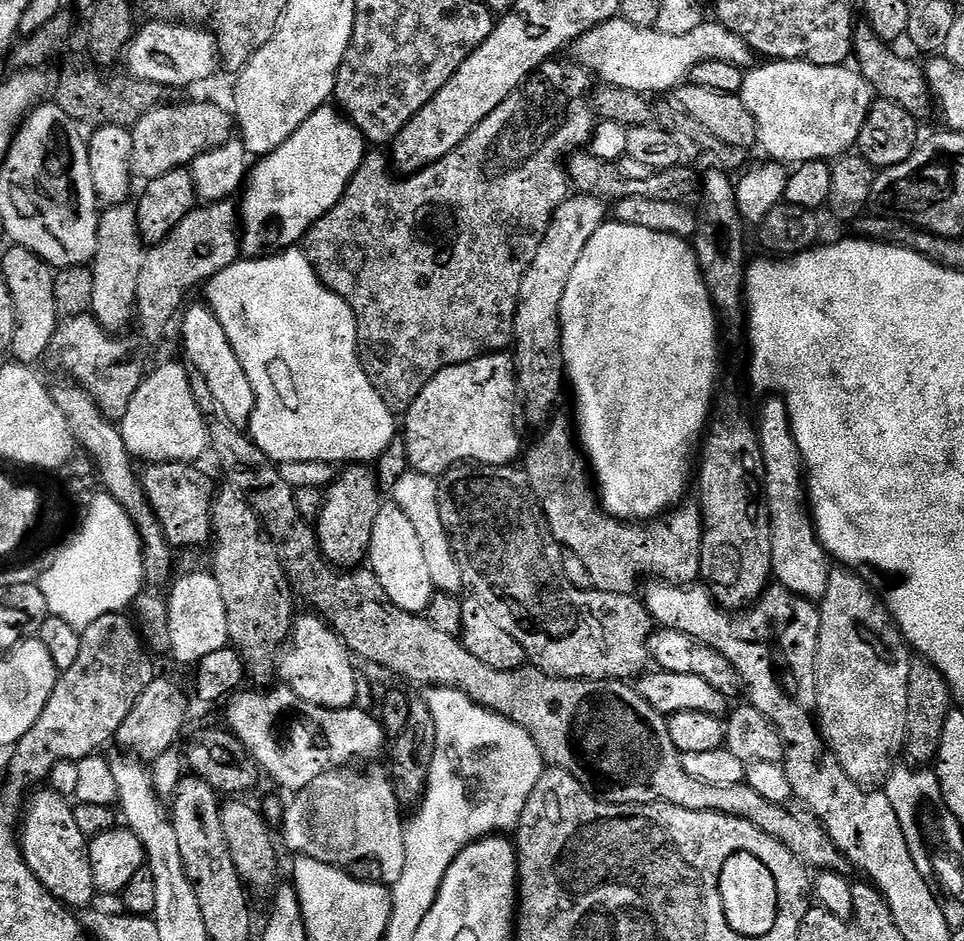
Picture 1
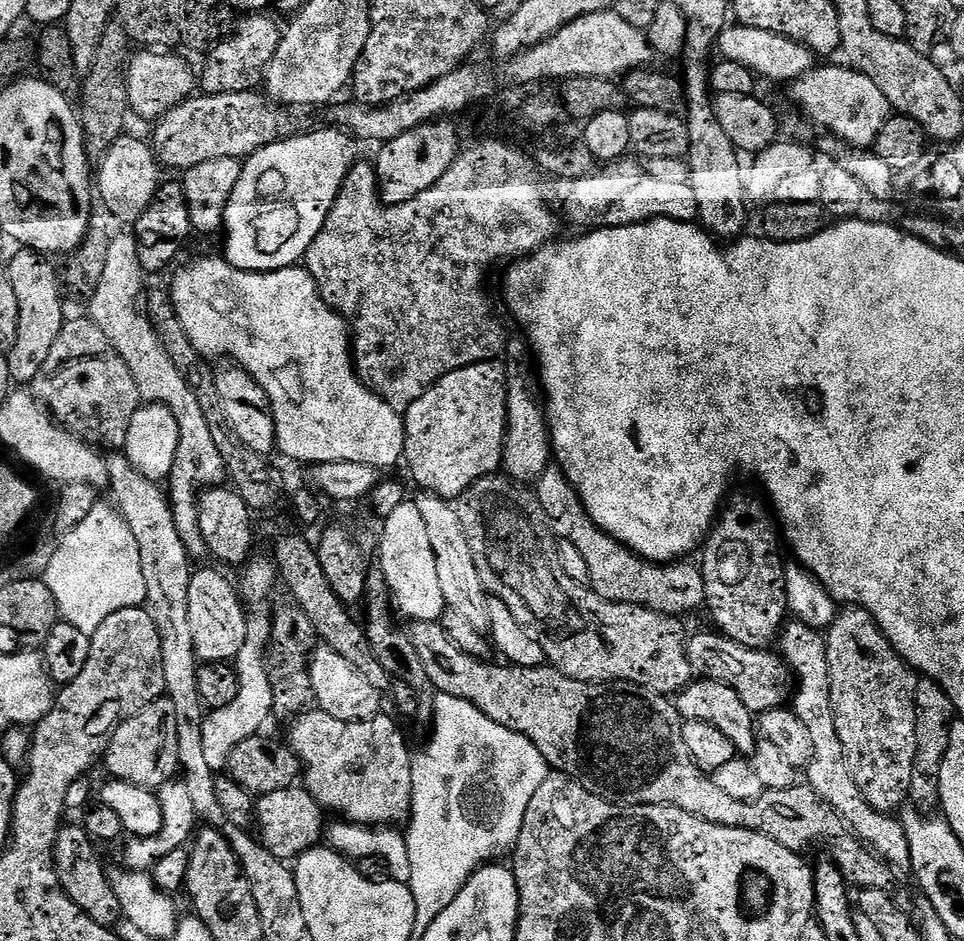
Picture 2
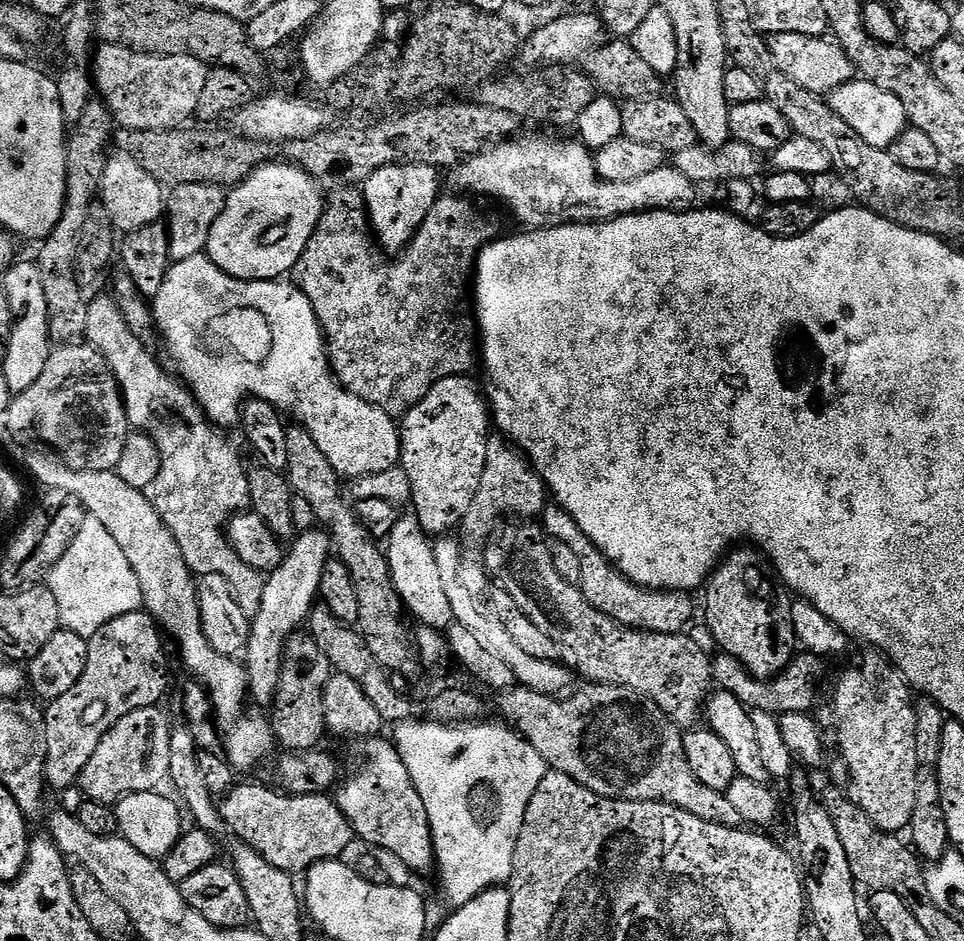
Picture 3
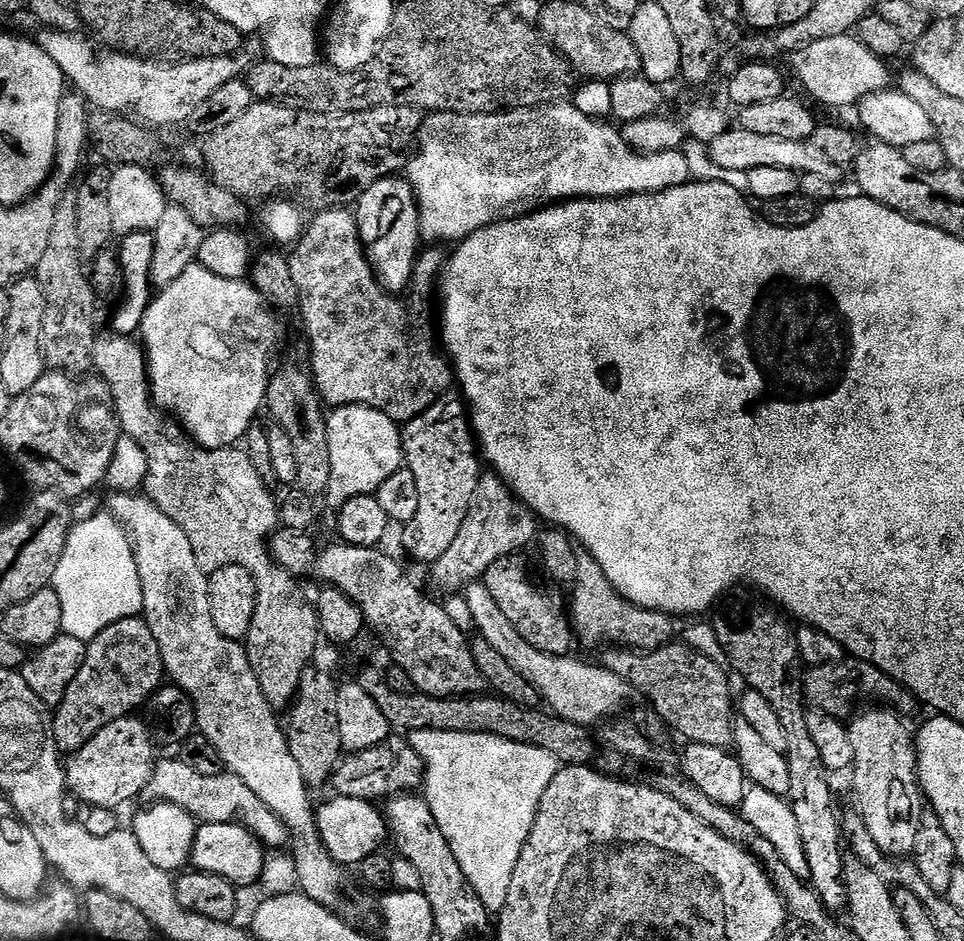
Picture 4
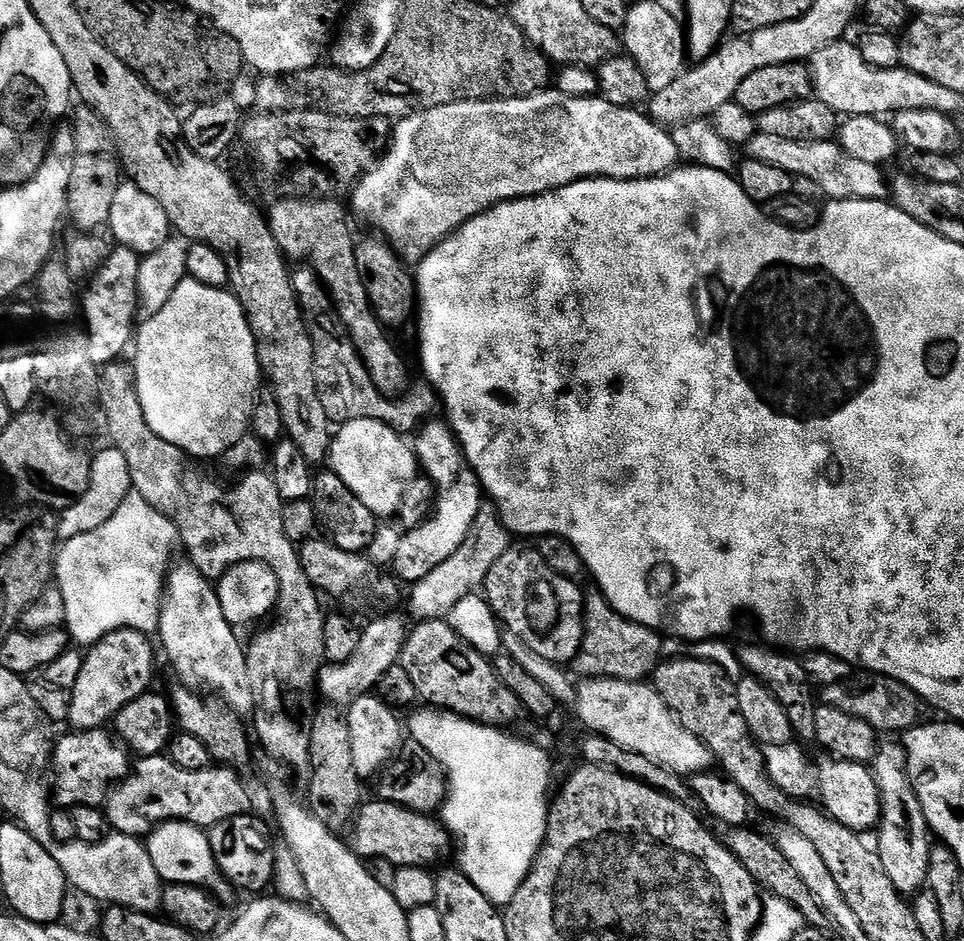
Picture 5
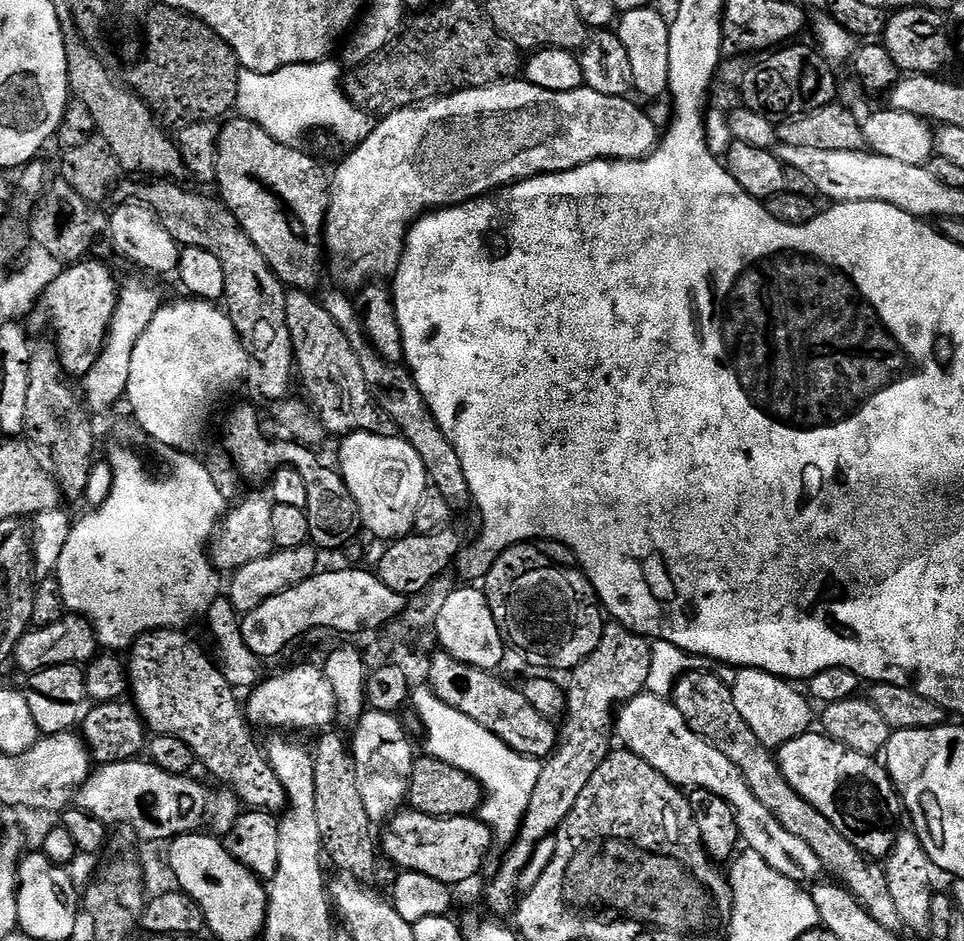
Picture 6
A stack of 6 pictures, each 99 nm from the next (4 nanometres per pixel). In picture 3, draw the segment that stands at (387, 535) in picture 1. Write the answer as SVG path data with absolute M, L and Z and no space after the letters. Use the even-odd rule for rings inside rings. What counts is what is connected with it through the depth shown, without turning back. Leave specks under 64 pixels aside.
M408 514L408 516L399 517L386 540L386 555L388 557L388 565L391 568L392 581L395 584L396 592L400 596L401 602L405 609L412 615L412 613L420 620L425 627L434 628L437 630L446 630L453 624L453 610L450 607L450 602L447 601L446 590L441 586L441 579L439 577L439 569L437 558L434 556L434 546L429 540L427 533L420 524L420 520L415 515Z

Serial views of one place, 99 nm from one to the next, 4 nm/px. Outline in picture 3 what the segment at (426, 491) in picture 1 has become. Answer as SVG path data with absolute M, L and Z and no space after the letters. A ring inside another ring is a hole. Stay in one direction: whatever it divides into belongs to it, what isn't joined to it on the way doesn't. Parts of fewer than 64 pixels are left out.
M452 538L437 539L433 552L437 558L441 586L446 590L447 601L453 610L453 621L466 626L466 630L471 630L476 635L476 640L480 641L487 652L495 654L501 662L506 662L506 666L514 670L517 685L547 696L567 693L573 687L573 673L556 660L531 657L530 654L526 654L526 650L522 650L522 646L518 646L518 642L514 642L510 630L506 630L506 622L502 622L496 609L494 588L488 573L484 571L483 563L476 561L475 564L470 557L464 556L458 541L448 539Z

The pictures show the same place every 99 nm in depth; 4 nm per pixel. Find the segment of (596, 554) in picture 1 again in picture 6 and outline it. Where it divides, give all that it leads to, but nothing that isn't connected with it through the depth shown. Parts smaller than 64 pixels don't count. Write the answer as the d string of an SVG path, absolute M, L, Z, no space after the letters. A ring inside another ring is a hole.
M615 622L605 623L604 633L602 634L602 642L598 642L597 649L594 650L594 654L590 654L590 658L586 658L580 665L572 669L570 673L570 679L572 681L566 684L566 695L568 698L568 710L564 714L562 721L562 727L559 729L560 742L557 744L555 751L552 752L551 756L547 760L543 761L540 765L540 773L538 774L538 782L534 786L534 794L530 794L530 806L526 810L524 815L524 821L520 827L520 834L512 841L510 847L507 849L508 857L500 864L500 869L496 872L496 877L488 884L488 908L487 911L492 914L500 914L496 912L508 912L513 911L514 905L518 900L518 891L516 892L516 883L520 880L520 875L524 872L524 867L532 860L532 855L536 852L536 847L543 842L544 839L551 837L553 834L559 830L562 826L562 822L566 822L566 814L570 814L570 810L574 810L574 802L578 802L578 797L582 794L582 790L586 787L586 782L590 782L590 777L594 775L594 770L598 770L598 766L602 766L602 762L608 756L608 753L613 751L614 744L614 717L617 715L618 706L623 706L630 700L636 699L637 696L641 695L647 689L648 679L650 678L650 662L652 661L652 644L650 643L649 637L640 636L636 632L631 632L631 630L626 627L625 624L617 624Z

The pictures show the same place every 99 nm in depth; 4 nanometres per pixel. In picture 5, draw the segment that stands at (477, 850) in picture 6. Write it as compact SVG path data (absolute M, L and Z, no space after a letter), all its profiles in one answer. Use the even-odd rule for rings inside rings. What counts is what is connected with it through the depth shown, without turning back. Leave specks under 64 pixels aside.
M379 798L370 800L361 803L350 828L350 847L365 861L386 858L386 862L395 864L397 868L428 868L444 862L439 860L446 859L451 848L453 851L453 837L439 819L422 812L411 812Z

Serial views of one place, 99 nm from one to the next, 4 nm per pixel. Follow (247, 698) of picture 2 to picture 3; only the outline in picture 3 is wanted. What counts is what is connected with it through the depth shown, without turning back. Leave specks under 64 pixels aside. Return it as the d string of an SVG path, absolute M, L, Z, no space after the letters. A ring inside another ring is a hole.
M301 532L295 537L284 561L267 577L260 609L250 620L248 646L242 653L242 663L248 673L251 699L260 704L271 705L275 701L284 646L293 632L307 621L320 594L324 561L329 559L330 552L327 547L316 548L314 537L312 532Z

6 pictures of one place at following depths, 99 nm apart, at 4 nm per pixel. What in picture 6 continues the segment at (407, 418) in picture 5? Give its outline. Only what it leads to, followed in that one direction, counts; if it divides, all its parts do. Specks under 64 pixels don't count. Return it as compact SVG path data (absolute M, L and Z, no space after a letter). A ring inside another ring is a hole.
M304 290L289 291L286 298L286 326L290 326L294 368L298 373L299 383L300 380L304 383L309 396L307 399L324 423L325 433L332 435L333 432L336 438L349 436L352 432L369 432L379 436L397 435L394 422L376 405L376 400L368 389L366 374L362 374L362 362L358 362L358 354L354 354L346 334L342 334L342 330L334 322L334 318L330 318L330 314L319 299L315 300L312 294Z

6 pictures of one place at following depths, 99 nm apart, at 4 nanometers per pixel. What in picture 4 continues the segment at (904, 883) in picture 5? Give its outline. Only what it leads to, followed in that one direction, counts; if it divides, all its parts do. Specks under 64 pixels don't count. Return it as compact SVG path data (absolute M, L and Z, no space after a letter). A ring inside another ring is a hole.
M887 706L869 709L853 715L848 724L850 746L854 746L850 777L860 803L858 811L878 850L893 858L908 858L915 850L918 826L922 826L922 814L926 810L926 797L916 770L914 732L904 725L905 717L901 713Z

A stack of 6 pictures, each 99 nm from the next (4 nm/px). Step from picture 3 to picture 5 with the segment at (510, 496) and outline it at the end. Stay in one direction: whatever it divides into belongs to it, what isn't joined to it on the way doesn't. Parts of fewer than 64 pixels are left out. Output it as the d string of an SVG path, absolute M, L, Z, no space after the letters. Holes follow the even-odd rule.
M481 503L478 518L470 526L470 534L466 534L466 542L442 562L442 566L430 570L426 578L415 581L411 585L412 593L408 596L408 608L416 615L417 621L443 620L448 617L462 602L462 598L473 595L477 590L483 589L484 580L490 574L490 566L502 558L502 554L510 547L510 533L508 527L500 521L500 512L495 503Z

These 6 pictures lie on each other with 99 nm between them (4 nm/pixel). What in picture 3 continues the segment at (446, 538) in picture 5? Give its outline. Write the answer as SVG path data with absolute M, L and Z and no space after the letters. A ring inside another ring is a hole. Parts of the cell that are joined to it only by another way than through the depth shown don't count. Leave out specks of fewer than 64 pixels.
M471 375L442 378L418 406L414 406L399 421L400 463L410 478L412 487L411 507L424 531L440 538L451 528L459 529L474 502L474 494L482 482L482 470L486 470L486 446L490 435L490 409L481 385L472 381Z

